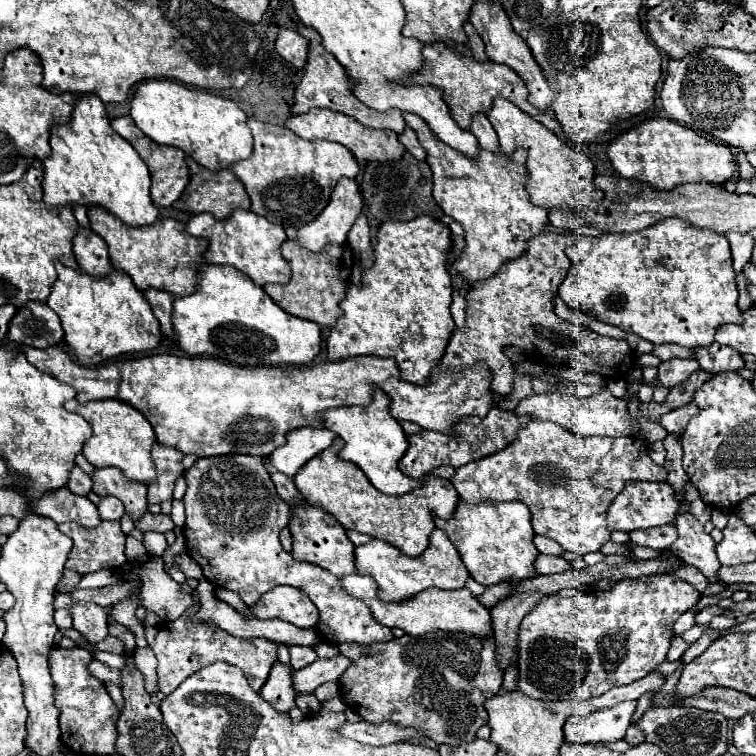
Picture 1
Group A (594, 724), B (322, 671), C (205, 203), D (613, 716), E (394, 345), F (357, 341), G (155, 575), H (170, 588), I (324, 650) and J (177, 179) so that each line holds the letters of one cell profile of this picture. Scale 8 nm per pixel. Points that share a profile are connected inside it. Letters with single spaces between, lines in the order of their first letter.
A D
B
C
E F
G H
I
J

